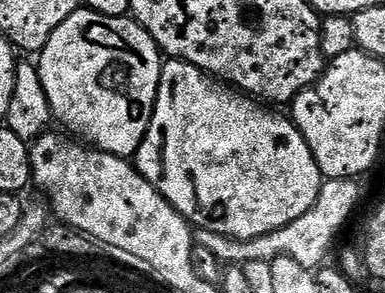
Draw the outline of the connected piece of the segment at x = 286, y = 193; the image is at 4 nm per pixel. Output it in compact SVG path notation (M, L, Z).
M177 59L167 60L163 64L160 75L160 87L158 88L158 98L154 104L154 114L136 154L136 167L144 175L144 179L148 179L148 183L155 185L160 191L160 195L164 195L164 199L168 199L168 203L172 203L172 207L176 207L178 214L185 217L191 226L219 232L220 235L230 236L236 240L252 240L258 236L268 235L288 227L293 220L300 219L316 203L324 182L320 167L316 163L308 143L304 143L304 135L300 135L300 131L289 116L281 117L278 113L281 112L259 103L255 98L219 81L218 78L211 77L209 73L205 73L192 63Z

